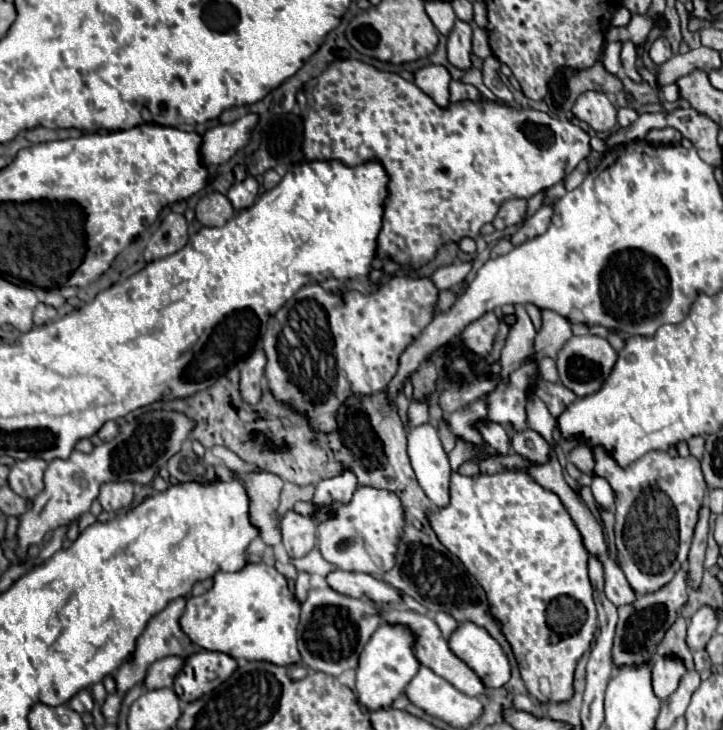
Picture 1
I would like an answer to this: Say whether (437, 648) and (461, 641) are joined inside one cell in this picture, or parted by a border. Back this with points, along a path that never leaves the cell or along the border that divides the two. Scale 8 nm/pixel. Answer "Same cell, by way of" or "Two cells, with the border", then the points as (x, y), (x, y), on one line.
Two cells, with the border (448, 640), (451, 652), (465, 662), (479, 676), (487, 690)

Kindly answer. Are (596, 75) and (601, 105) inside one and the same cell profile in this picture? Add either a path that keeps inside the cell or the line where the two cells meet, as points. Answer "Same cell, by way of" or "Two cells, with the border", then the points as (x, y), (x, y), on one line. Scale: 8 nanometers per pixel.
Two cells, with the border (571, 114), (572, 107), (575, 105), (577, 98), (585, 92), (604, 92), (613, 98)

